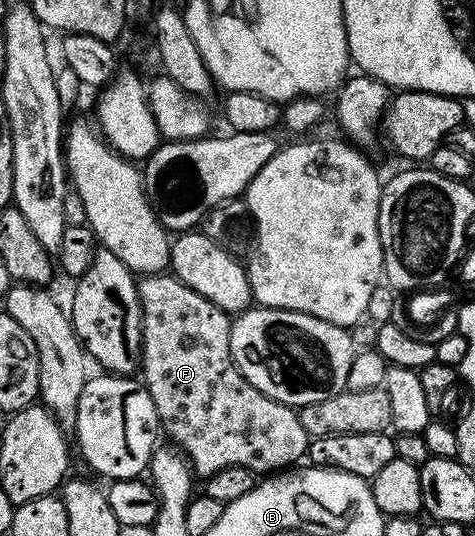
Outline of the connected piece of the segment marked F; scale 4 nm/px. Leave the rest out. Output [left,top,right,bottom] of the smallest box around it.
[137,271,309,479]

